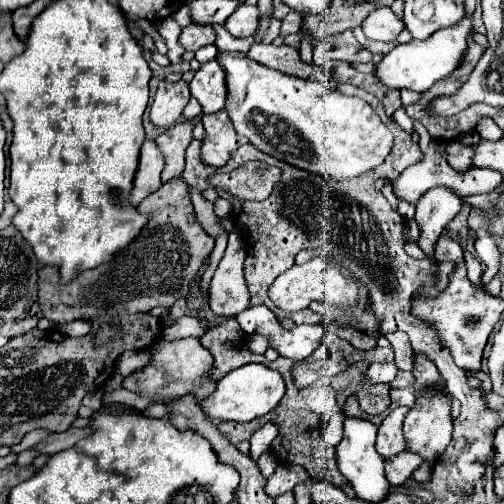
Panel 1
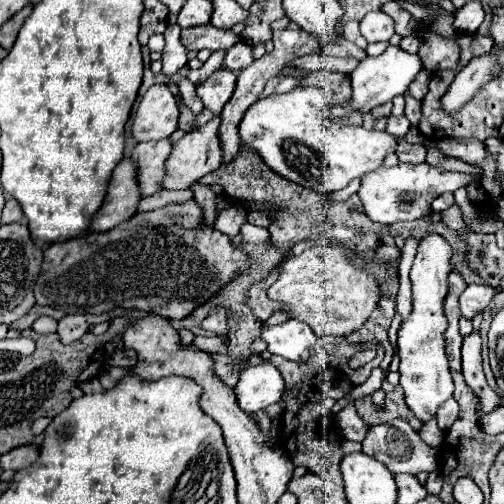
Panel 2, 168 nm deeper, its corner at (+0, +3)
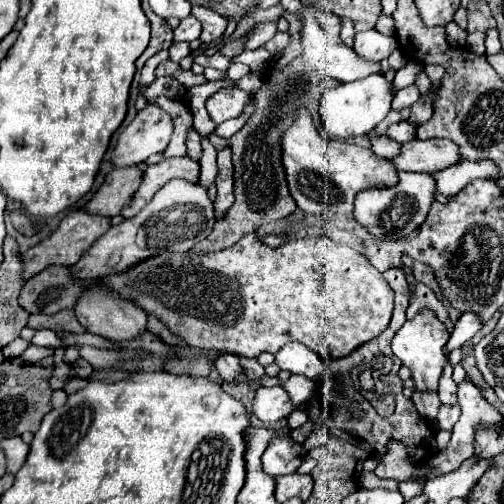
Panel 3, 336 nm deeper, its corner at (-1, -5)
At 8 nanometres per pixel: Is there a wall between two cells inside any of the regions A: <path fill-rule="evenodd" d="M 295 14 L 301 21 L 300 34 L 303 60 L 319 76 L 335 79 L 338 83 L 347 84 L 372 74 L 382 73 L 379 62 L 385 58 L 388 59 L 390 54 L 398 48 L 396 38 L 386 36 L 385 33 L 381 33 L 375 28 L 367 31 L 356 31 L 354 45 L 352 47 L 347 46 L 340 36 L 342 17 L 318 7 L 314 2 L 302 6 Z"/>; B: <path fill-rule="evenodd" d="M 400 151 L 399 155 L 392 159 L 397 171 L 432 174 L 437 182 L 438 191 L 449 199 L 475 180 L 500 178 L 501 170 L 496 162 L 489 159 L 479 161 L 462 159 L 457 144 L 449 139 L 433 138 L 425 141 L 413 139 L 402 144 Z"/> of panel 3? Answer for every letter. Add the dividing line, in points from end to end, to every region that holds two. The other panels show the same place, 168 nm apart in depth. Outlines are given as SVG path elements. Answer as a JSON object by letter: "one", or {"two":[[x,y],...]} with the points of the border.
{"A":{"two":[[353,47],[353,50],[363,58],[378,63]]},"B":{"two":[[461,159],[440,169],[433,175]]}}

